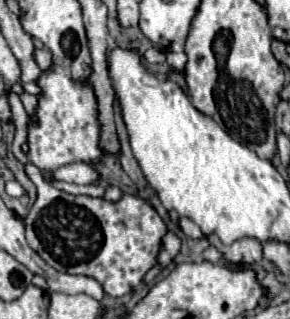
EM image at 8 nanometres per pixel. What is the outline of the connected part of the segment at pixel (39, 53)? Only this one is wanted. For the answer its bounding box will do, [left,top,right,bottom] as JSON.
[34,50,52,72]

